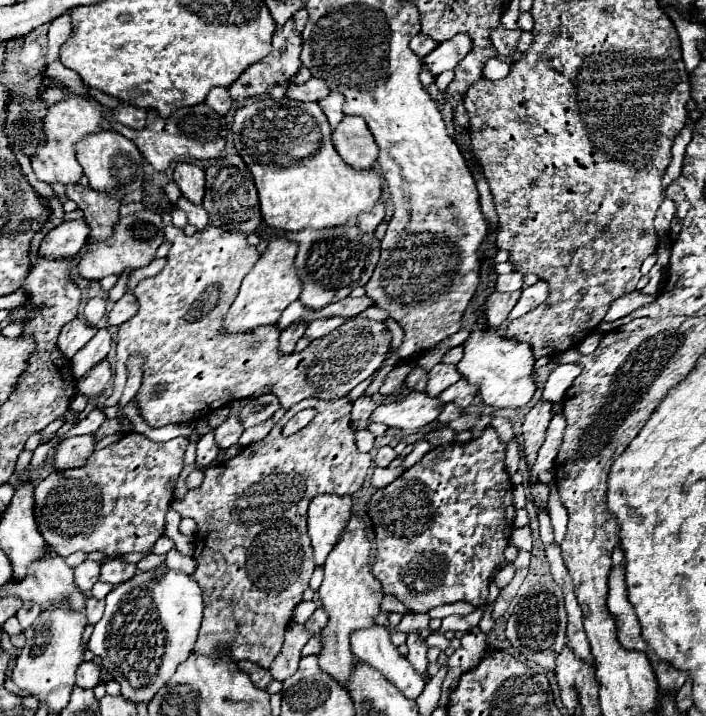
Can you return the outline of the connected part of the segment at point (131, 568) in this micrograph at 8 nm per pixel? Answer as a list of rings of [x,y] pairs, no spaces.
[[[110,559],[102,563],[102,573],[100,573],[100,581],[110,583],[110,585],[120,585],[124,581],[128,581],[130,577],[136,575],[136,565],[134,563],[126,563],[122,559]]]

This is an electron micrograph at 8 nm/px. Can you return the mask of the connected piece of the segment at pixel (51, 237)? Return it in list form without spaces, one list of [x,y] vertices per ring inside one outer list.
[[[82,219],[64,221],[44,237],[38,253],[48,259],[76,257],[84,247],[84,243],[88,241],[88,233],[90,231],[86,229],[86,221]]]

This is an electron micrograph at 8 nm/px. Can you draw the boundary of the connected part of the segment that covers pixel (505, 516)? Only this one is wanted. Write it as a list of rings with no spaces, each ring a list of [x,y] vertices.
[[[488,427],[482,437],[472,443],[454,443],[432,449],[414,467],[406,469],[402,477],[372,495],[368,503],[376,547],[372,571],[382,583],[382,591],[398,597],[408,611],[428,613],[438,605],[456,601],[468,601],[476,607],[488,603],[488,587],[500,569],[500,563],[504,563],[504,549],[508,545],[508,535],[512,535],[512,523],[516,517],[510,477],[504,467],[504,449],[506,445],[498,439],[496,431]]]

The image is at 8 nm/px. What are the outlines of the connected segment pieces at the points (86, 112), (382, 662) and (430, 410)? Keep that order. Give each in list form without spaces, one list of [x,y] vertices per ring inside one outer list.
[[[68,95],[66,101],[50,105],[48,115],[44,121],[44,131],[48,141],[38,149],[38,155],[32,157],[32,169],[40,181],[46,183],[62,183],[62,185],[76,185],[82,177],[82,167],[74,157],[74,145],[88,133],[96,133],[100,129],[100,105],[96,99],[82,99]]]
[[[372,625],[366,629],[358,629],[350,637],[352,653],[378,669],[390,683],[394,683],[408,699],[418,699],[418,695],[426,687],[426,679],[410,665],[406,657],[402,657],[390,641],[390,633]]]
[[[410,393],[406,397],[398,397],[388,405],[380,405],[370,415],[370,421],[414,433],[416,429],[436,421],[442,409],[444,403],[438,397],[428,397],[426,393]]]

